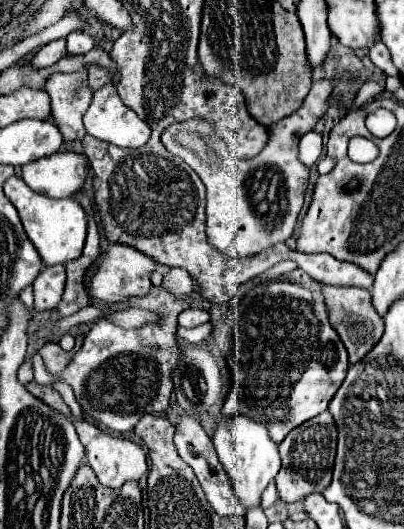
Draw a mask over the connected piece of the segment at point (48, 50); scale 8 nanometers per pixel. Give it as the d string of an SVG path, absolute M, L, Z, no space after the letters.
M56 39L56 41L50 41L48 45L44 45L36 57L32 59L32 65L42 69L42 67L50 67L54 65L58 59L62 59L66 55L66 39Z

